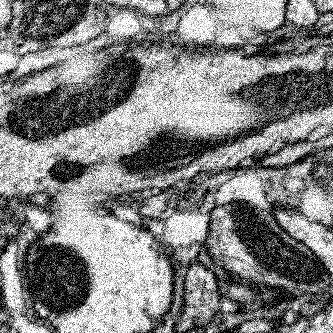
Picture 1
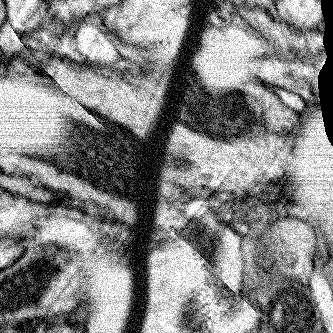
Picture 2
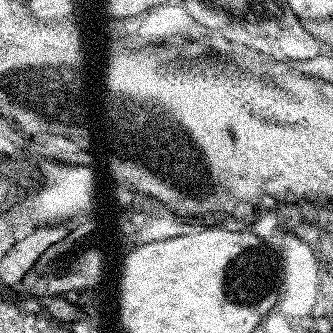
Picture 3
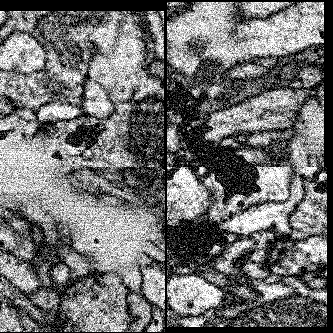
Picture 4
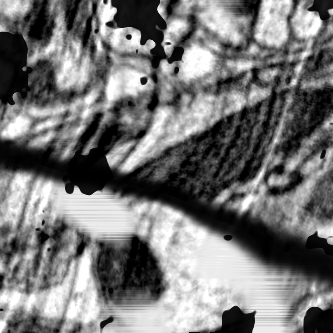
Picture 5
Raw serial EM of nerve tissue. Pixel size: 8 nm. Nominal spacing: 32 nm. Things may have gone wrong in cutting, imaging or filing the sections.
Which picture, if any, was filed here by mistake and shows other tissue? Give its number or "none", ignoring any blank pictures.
4

